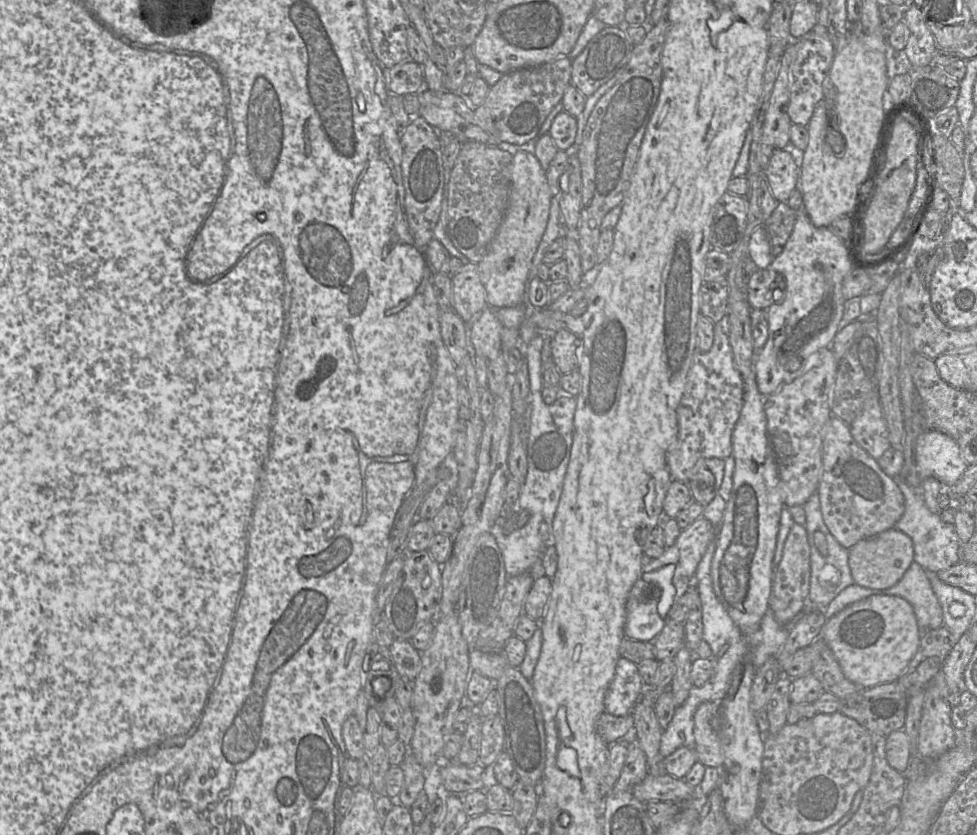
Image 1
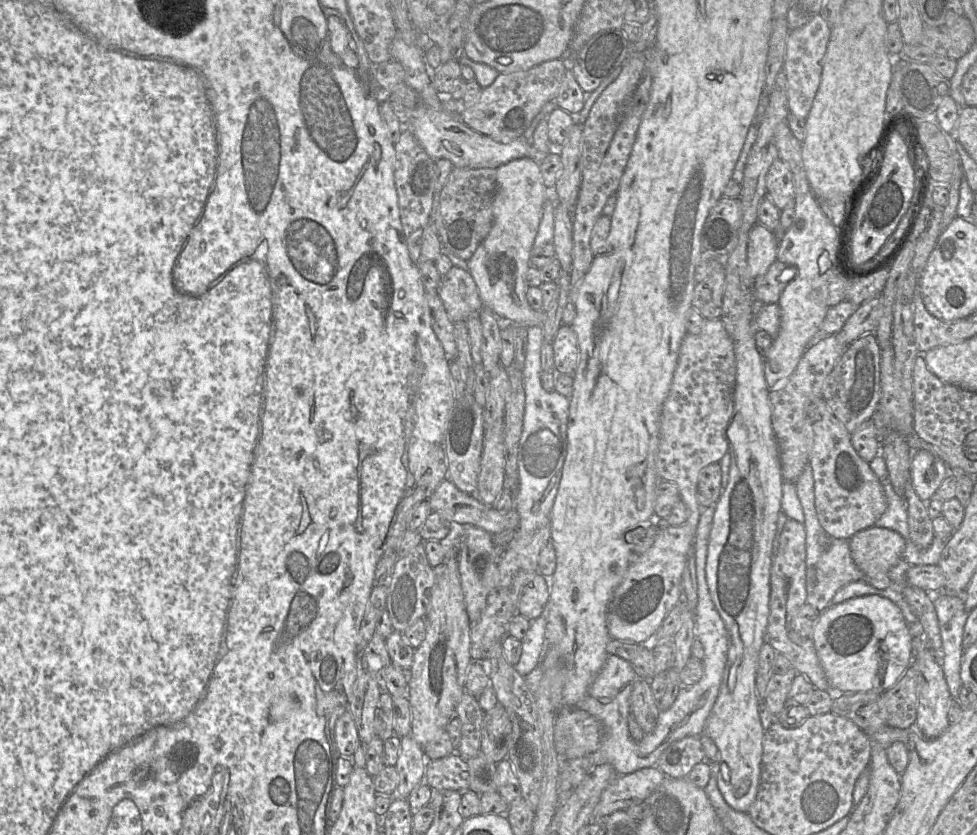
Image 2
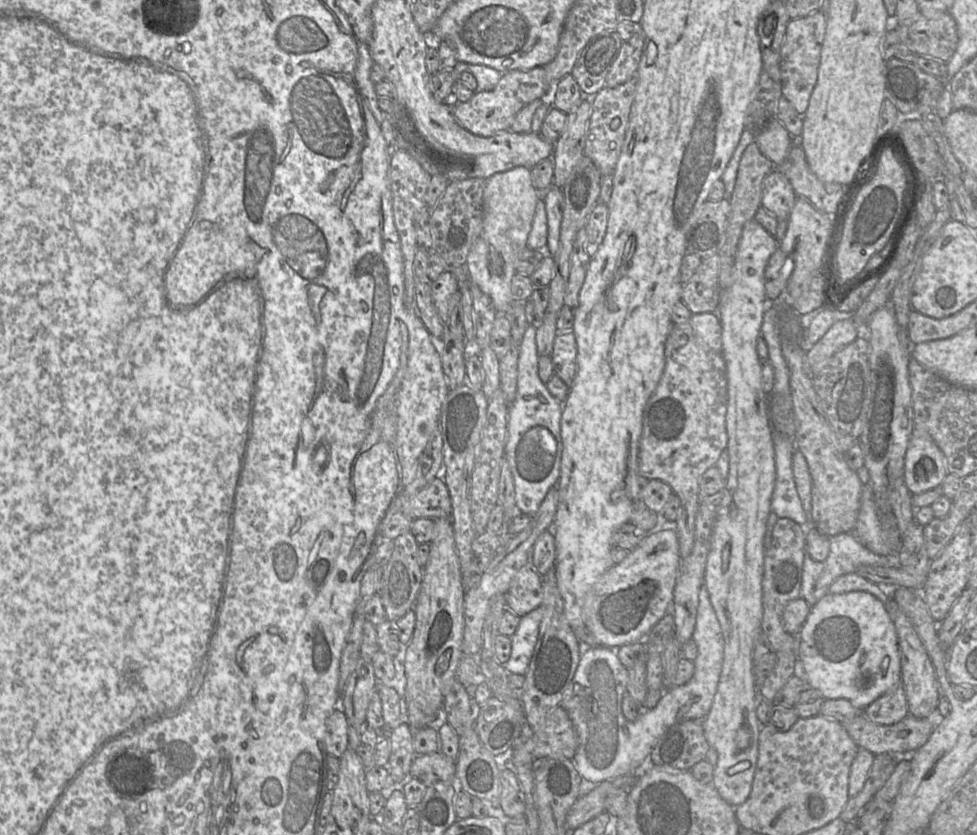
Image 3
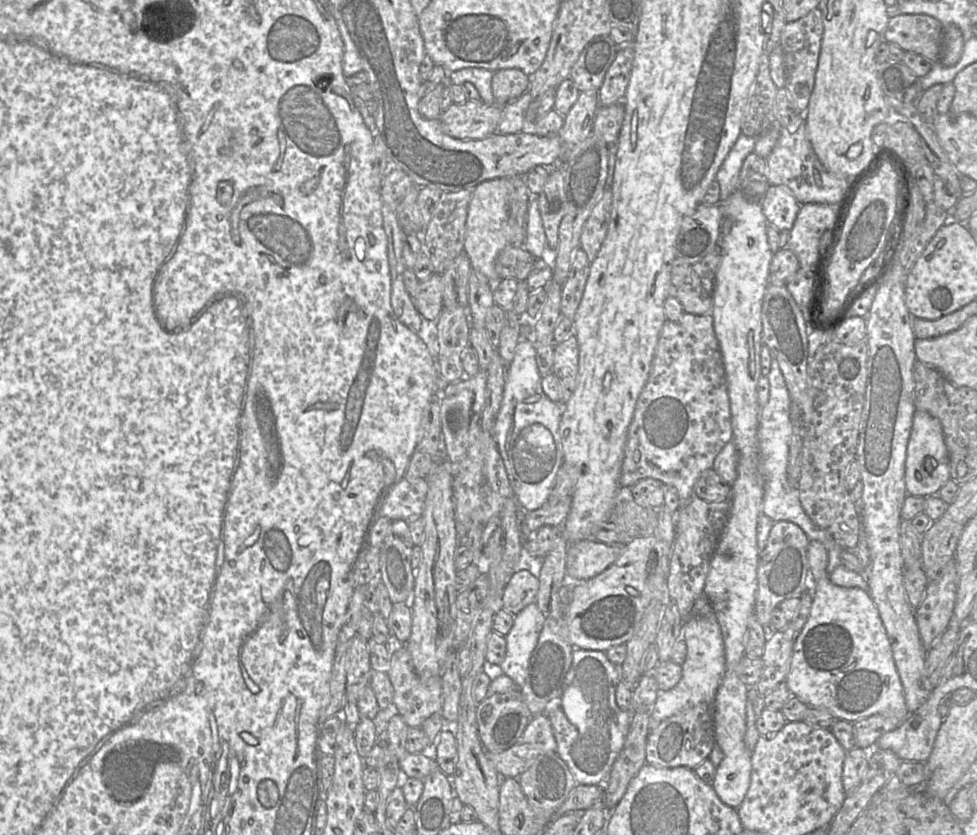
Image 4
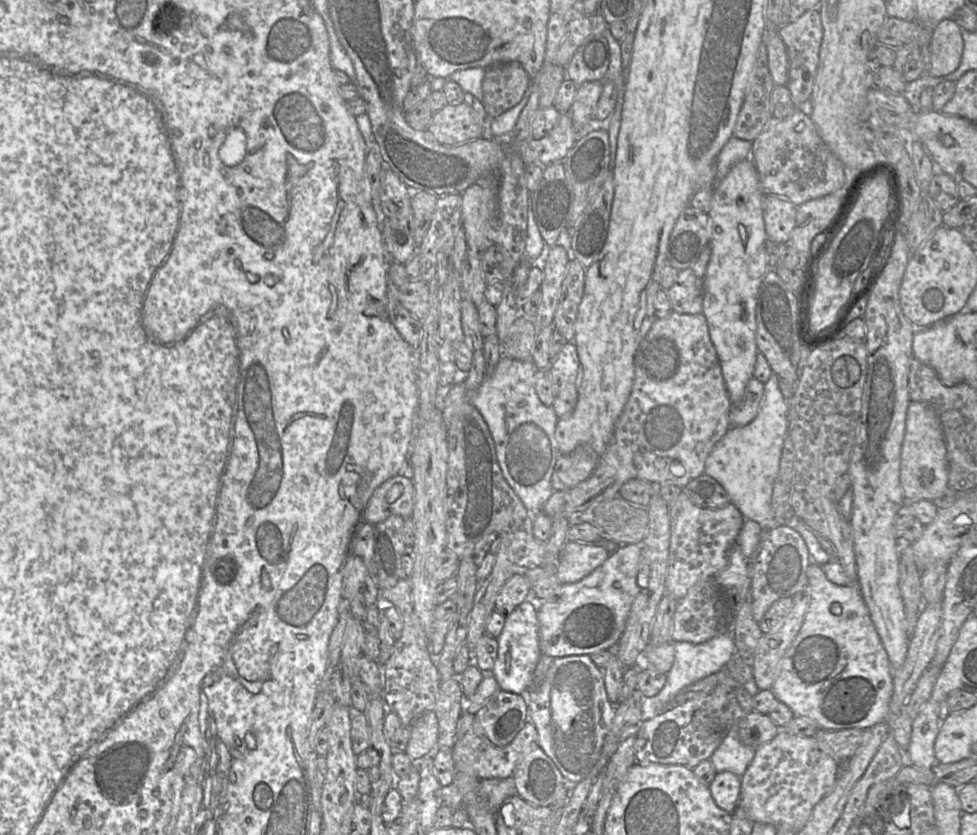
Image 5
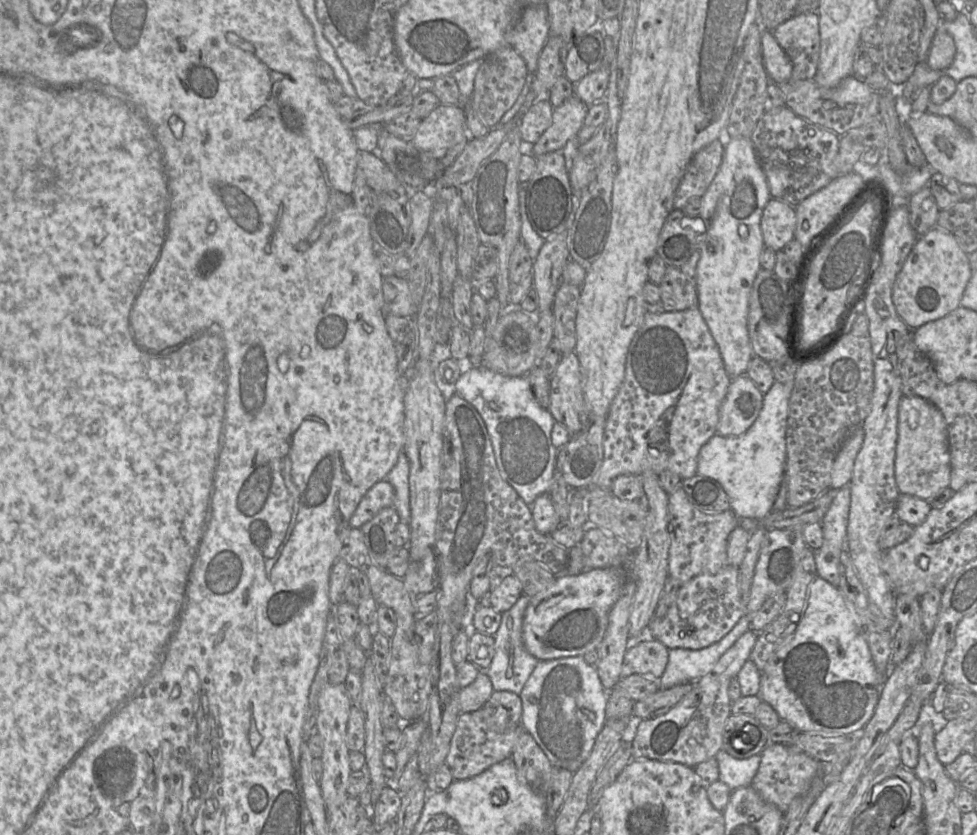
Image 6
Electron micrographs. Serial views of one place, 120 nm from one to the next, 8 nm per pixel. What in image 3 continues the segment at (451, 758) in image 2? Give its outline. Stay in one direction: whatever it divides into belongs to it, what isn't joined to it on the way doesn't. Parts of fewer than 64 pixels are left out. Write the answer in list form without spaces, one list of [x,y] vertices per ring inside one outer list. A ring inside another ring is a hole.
[[[441,752],[417,754],[410,767],[410,776],[426,785],[437,781],[453,781],[455,772],[456,760]]]

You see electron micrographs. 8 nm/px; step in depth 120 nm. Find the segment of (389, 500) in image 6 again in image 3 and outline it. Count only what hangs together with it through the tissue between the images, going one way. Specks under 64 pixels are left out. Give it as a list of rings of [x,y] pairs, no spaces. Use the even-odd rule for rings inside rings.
[[[435,478],[414,496],[398,495],[390,506],[398,506],[412,519],[450,518],[451,500],[444,480]]]

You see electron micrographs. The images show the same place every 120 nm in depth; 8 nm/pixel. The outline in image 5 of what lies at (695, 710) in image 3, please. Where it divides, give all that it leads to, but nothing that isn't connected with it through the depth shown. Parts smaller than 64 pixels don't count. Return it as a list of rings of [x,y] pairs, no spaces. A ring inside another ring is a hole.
[[[731,623],[728,631],[704,643],[693,644],[684,641],[673,643],[675,648],[675,659],[672,668],[666,674],[666,683],[658,695],[650,698],[653,704],[655,704],[655,708],[660,710],[665,710],[676,694],[683,688],[719,672],[732,662],[735,657],[738,657],[736,655],[735,641],[731,632]],[[571,655],[554,658],[547,675],[536,690],[525,692],[530,720],[538,733],[539,747],[551,758],[568,784],[583,780],[598,761],[604,738],[615,715],[615,706],[608,699],[604,677],[589,655]]]

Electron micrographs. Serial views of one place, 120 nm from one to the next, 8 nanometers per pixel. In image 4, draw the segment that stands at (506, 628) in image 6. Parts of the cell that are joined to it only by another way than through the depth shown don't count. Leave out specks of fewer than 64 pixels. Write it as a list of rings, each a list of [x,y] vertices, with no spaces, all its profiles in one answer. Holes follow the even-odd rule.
[[[531,603],[514,616],[506,639],[506,655],[499,665],[503,674],[522,687],[528,673],[530,657],[535,649],[544,618],[536,603]]]

